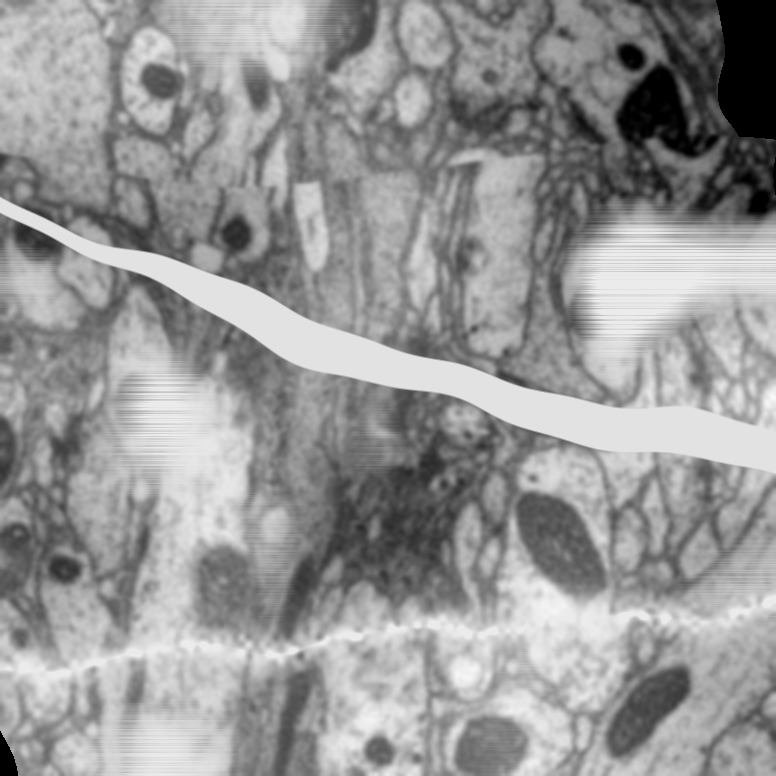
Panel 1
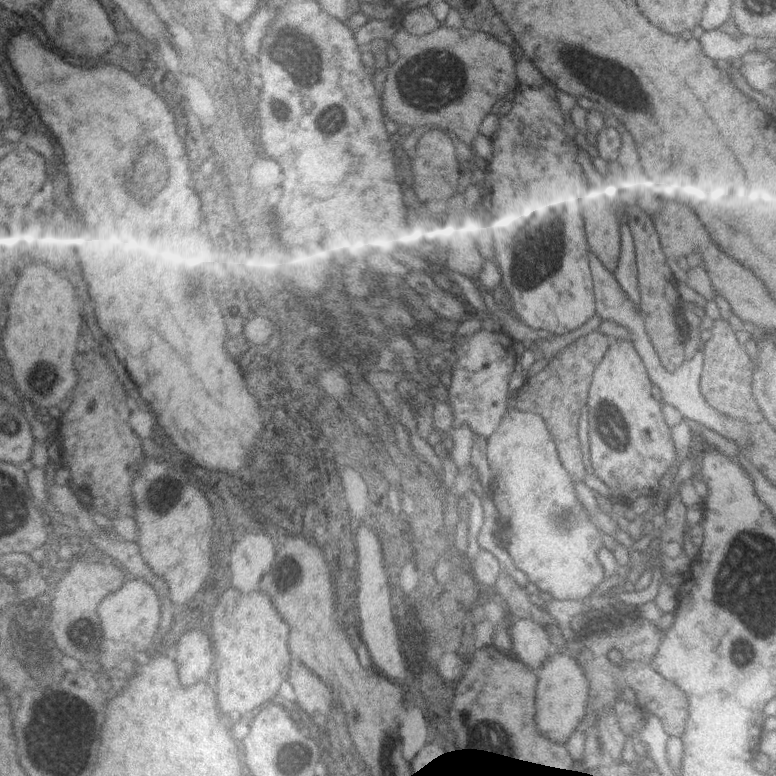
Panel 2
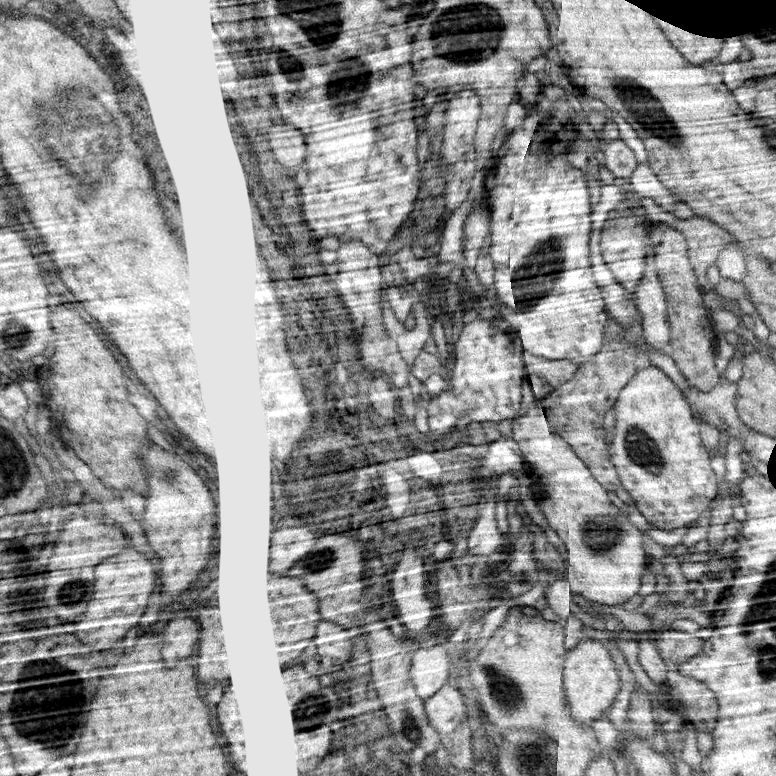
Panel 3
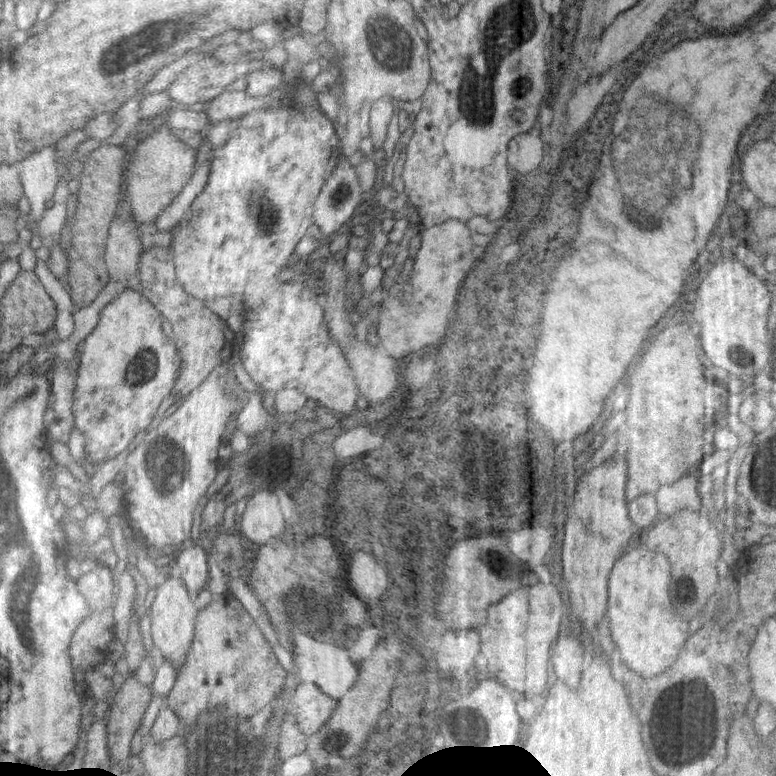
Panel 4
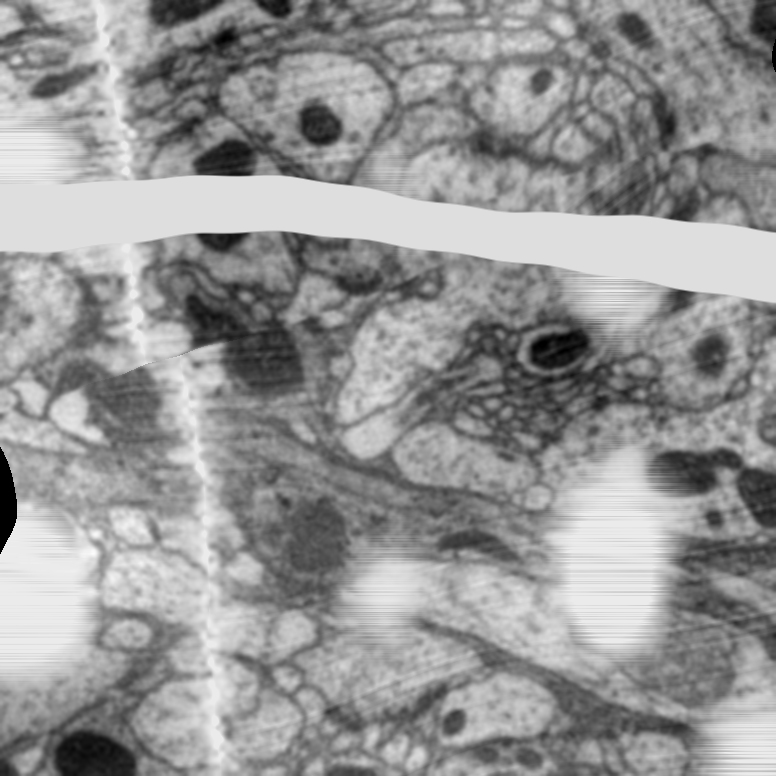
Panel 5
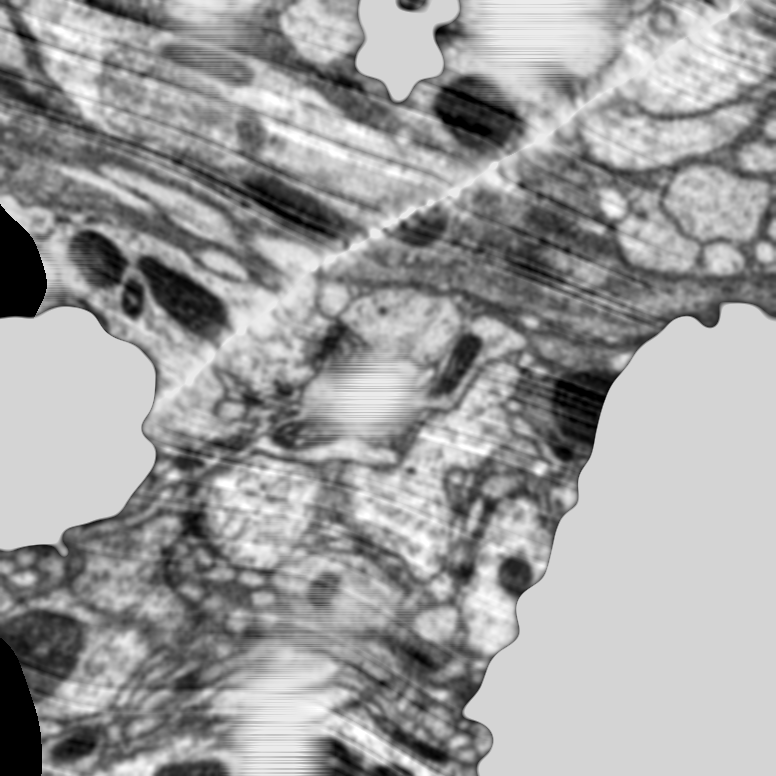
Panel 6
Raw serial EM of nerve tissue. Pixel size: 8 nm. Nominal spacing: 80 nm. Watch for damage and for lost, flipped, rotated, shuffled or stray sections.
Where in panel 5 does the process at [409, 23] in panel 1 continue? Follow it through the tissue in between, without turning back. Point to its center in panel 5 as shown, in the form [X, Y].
[102, 253]

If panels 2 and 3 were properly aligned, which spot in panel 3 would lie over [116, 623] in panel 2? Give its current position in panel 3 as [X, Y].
[111, 591]

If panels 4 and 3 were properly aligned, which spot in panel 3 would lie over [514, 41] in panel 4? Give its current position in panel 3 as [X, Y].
[298, 18]

